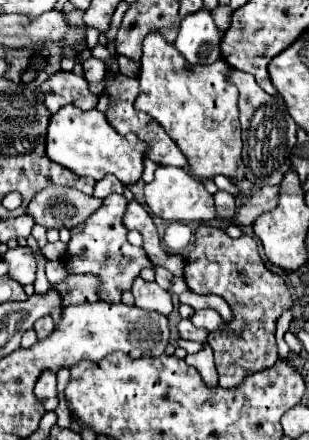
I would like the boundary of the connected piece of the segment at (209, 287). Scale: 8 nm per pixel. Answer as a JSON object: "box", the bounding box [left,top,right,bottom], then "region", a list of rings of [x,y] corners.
{"box":[184,224,292,388],"region":[[[202,224],[196,228],[194,238],[196,248],[184,266],[184,280],[196,294],[222,296],[232,310],[232,320],[210,332],[208,344],[214,350],[220,386],[234,388],[242,384],[248,374],[270,368],[278,360],[274,338],[276,320],[282,312],[292,308],[292,296],[284,278],[264,266],[252,236],[242,234],[240,238],[230,238],[222,228]]]}

